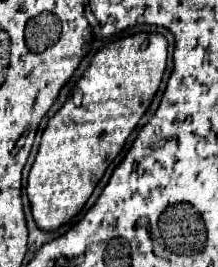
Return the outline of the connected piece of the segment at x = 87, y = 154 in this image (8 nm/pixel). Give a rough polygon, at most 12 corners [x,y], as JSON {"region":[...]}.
{"region":[[167,39],[109,43],[49,119],[27,197],[83,209],[163,79]]}

